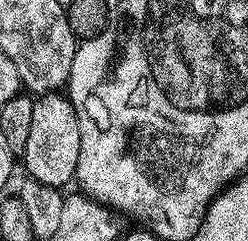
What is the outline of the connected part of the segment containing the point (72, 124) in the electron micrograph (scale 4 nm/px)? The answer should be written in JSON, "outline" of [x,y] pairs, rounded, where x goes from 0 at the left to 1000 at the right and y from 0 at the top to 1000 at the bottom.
{"outline":[[[194,378],[133,415],[125,535],[93,631],[101,710],[121,747],[177,772],[258,784],[298,755],[319,685],[319,485],[286,436],[274,390]]]}

